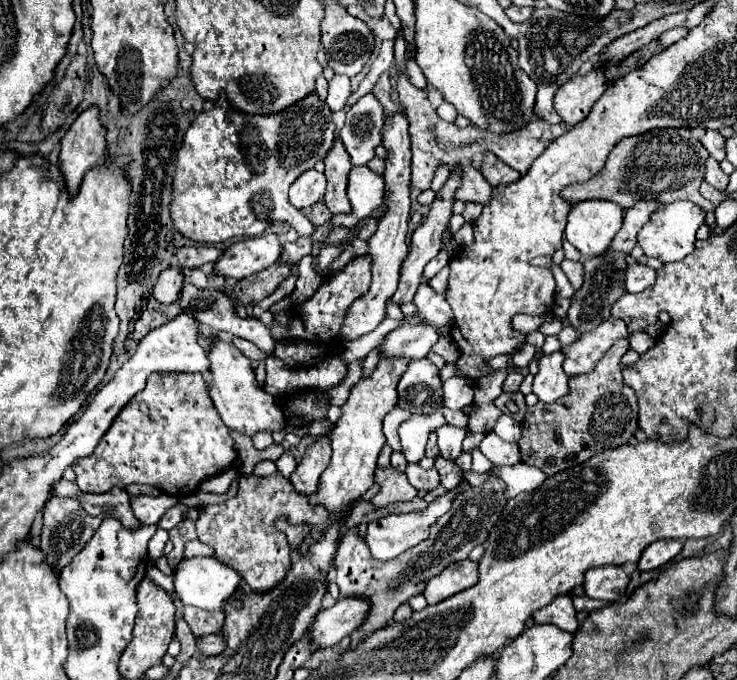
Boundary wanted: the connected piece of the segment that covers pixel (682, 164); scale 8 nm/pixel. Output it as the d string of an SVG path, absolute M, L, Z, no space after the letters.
M687 128L651 130L621 140L611 150L601 172L597 172L587 182L567 186L561 192L561 198L569 204L583 200L611 200L623 210L633 208L633 204L639 200L655 200L661 206L667 206L675 200L689 200L705 212L715 212L717 206L699 194L699 184L703 182L705 174L705 158L707 150L697 138L691 136Z

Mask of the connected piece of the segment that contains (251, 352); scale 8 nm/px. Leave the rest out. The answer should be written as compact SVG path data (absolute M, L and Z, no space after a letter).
M233 338L233 344L235 344L235 346L241 350L241 354L247 356L249 360L255 360L255 362L265 360L265 356L255 348L255 344L251 344L251 342L243 340L243 338Z

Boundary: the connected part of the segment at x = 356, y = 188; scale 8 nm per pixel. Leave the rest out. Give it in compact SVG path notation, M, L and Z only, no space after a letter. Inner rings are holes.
M353 166L349 174L349 186L347 196L353 206L353 212L347 216L333 216L333 220L325 226L317 226L315 234L329 234L329 228L333 226L347 226L353 228L353 222L367 218L371 212L381 210L383 204L383 178L375 172L371 172L367 166Z

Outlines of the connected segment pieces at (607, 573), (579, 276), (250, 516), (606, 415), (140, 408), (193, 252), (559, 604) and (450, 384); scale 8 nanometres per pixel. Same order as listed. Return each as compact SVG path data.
M599 566L585 572L585 594L595 600L617 602L623 598L629 584L629 576L621 566Z
M563 260L561 262L561 270L565 272L565 276L573 284L573 288L579 290L581 284L583 284L583 264L581 262L571 262L571 260Z
M281 472L267 478L257 478L251 474L249 478L239 480L239 494L235 498L201 508L197 536L215 550L215 558L219 558L219 562L239 572L251 590L271 590L289 568L289 544L285 536L273 528L273 522L281 516L287 516L291 524L309 522L313 526L313 538L303 544L303 552L327 526L327 512L323 512L323 508L313 508L303 494L293 490L291 482Z
M625 336L613 344L613 348L603 356L603 360L599 360L599 364L595 366L593 372L575 376L569 380L569 394L563 396L563 400L553 402L553 404L537 402L535 406L527 406L527 416L521 422L523 438L519 440L521 462L543 470L547 476L553 476L561 470L587 462L591 456L595 456L603 450L615 450L615 448L631 442L631 438L639 430L639 408L637 408L635 390L631 390L627 384L623 384L623 376L619 370L619 362L627 350L629 350L629 338Z
M199 374L149 376L143 392L129 400L113 420L95 452L73 464L81 492L103 494L127 484L159 486L161 492L181 498L199 488L205 478L221 474L237 460L231 430L219 420L205 380Z
M189 246L189 248L177 248L175 256L183 268L199 268L207 262L215 262L221 256L221 250L213 246Z
M569 596L555 598L551 606L537 610L533 614L533 620L537 624L555 624L561 630L567 630L569 634L575 634L579 630L579 622L577 622L577 616L575 616L575 608L573 608Z
M453 376L443 384L443 404L447 408L465 408L473 404L473 384L467 384L467 380Z

